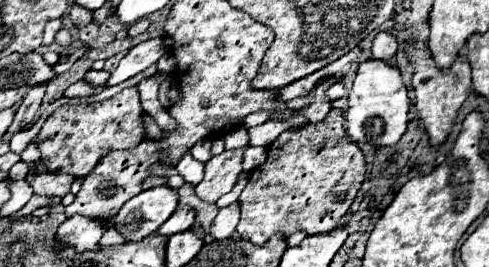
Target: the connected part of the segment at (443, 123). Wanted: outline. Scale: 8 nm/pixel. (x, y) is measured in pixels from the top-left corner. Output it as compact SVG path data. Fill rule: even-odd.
M406 43L406 49L408 49L406 51L408 57L412 59L412 67L414 67L412 85L416 91L418 115L426 127L426 133L430 137L430 145L440 147L446 141L446 137L450 135L462 103L470 95L470 65L466 61L462 61L462 57L458 57L454 61L450 73L444 73L436 65L424 65L424 49L416 49L412 43Z

